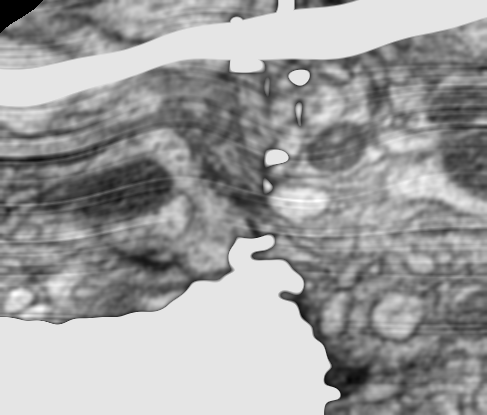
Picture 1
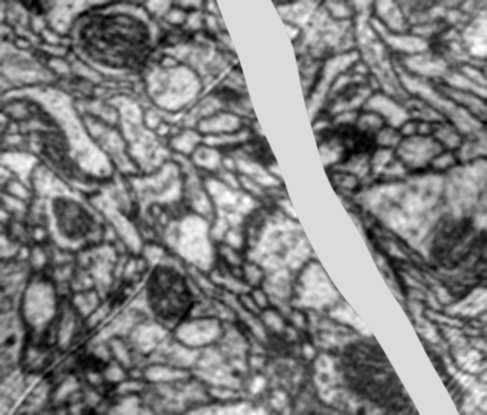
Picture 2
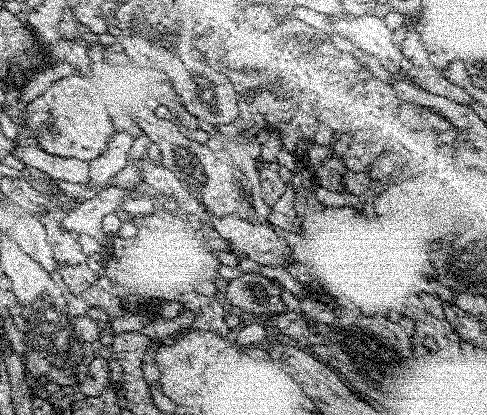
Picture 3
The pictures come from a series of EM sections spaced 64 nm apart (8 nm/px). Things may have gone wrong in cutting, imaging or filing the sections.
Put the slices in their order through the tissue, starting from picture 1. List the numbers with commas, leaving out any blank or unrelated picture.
1, 2, 3

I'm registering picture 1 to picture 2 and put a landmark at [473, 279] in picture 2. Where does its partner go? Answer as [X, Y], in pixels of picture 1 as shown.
[83, 313]

